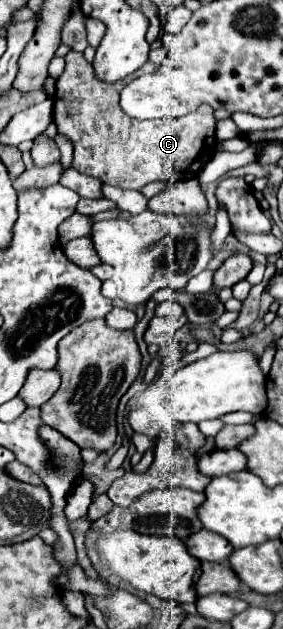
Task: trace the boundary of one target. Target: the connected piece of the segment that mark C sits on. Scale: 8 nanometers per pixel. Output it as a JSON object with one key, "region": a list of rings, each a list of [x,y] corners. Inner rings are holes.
{"region":[[[68,52],[64,60],[66,68],[56,82],[54,120],[58,132],[74,142],[72,168],[78,172],[122,190],[142,190],[154,180],[172,184],[174,180],[196,176],[206,160],[212,158],[216,150],[216,120],[210,106],[202,104],[196,112],[172,120],[136,120],[120,108],[120,90],[140,74],[152,72],[152,62],[118,82],[102,82],[92,64],[84,60],[84,54]],[[144,130],[148,130],[148,136],[144,136]]]}

